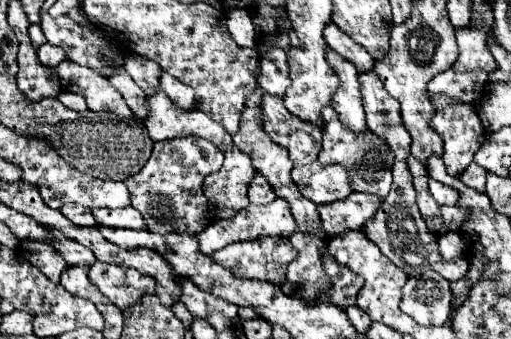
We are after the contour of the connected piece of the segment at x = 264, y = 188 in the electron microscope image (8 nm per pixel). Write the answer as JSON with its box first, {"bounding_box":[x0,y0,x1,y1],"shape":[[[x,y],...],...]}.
{"bounding_box":[248,174,276,204],"shape":[[[254,174],[254,182],[250,182],[248,188],[248,198],[252,204],[270,204],[274,202],[276,194],[272,186],[266,182],[266,178],[262,178],[262,174]]]}

